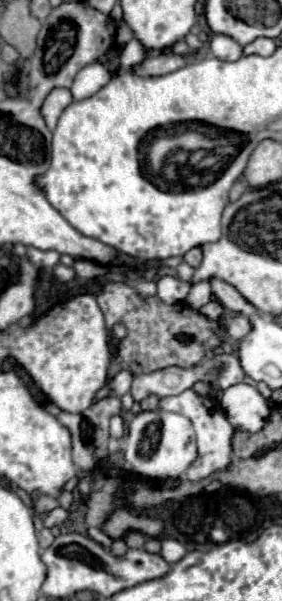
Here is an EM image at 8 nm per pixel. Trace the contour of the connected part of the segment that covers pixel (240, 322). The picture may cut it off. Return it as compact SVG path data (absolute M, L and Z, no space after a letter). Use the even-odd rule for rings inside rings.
M242 315L232 317L228 327L226 327L226 331L228 331L228 335L234 341L240 341L242 337L246 337L246 333L250 333L250 321L248 321L248 317L242 317Z

